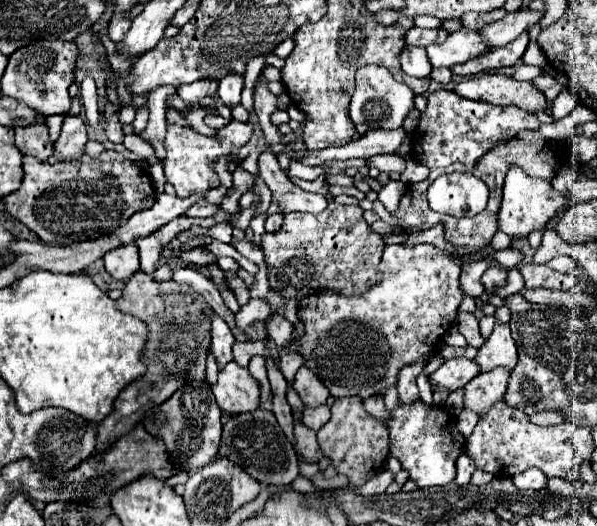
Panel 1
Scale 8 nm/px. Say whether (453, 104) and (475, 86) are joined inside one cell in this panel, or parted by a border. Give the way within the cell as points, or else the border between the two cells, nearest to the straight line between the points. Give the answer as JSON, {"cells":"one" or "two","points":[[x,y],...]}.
{"cells":"two","points":[[454,91],[454,93],[464,97],[464,99],[485,101],[497,106],[515,105],[520,109],[536,114]]}

